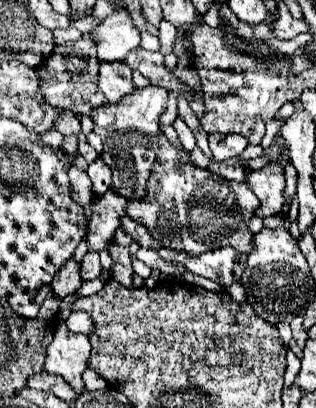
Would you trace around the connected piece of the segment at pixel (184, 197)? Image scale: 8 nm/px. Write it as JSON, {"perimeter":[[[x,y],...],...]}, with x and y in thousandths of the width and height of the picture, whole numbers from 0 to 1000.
{"perimeter":[[[506,324],[500,387],[462,451],[462,480],[449,490],[405,490],[399,525],[449,549],[494,593],[551,618],[633,627],[639,618],[728,603],[753,618],[791,623],[810,603],[785,549],[816,505],[823,495],[785,451],[709,441],[614,407],[601,377],[582,363],[557,363],[525,328]]]}

